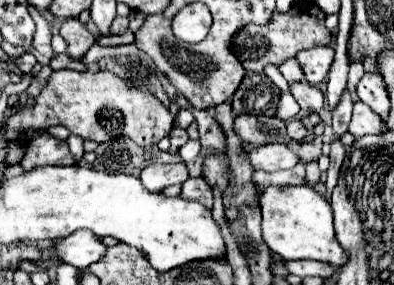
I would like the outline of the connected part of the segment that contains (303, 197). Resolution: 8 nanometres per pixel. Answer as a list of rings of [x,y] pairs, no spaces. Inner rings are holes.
[[[264,186],[260,190],[260,210],[262,210],[262,236],[268,248],[274,254],[280,254],[284,260],[320,260],[328,262],[334,268],[344,264],[346,252],[342,252],[336,236],[334,236],[334,226],[332,226],[332,208],[326,202],[324,196],[314,192],[308,186]]]

